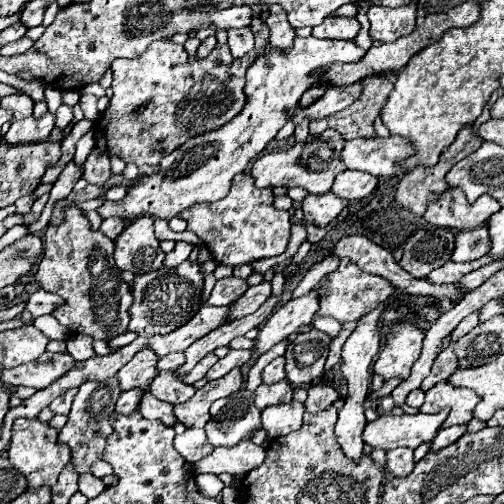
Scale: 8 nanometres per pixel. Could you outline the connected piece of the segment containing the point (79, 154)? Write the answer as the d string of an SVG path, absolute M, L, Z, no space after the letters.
M89 131L76 144L76 151L73 161L78 166L83 167L86 158L89 156L92 149L95 147L95 131Z

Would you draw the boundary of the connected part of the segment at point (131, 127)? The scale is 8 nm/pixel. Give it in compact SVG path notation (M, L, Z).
M266 26L254 32L256 46L244 58L234 58L230 54L228 44L216 44L216 48L206 58L196 58L196 62L190 64L184 46L174 44L170 40L160 40L160 42L152 42L148 50L140 54L138 58L114 60L112 62L114 96L110 98L110 106L104 110L100 118L100 120L110 120L110 122L104 126L104 130L98 130L96 146L108 156L120 156L124 162L134 162L140 168L140 174L156 172L156 168L160 168L160 158L174 152L180 144L184 144L192 136L224 126L244 108L246 70L258 56L264 54L264 48L268 46L268 36L270 32Z

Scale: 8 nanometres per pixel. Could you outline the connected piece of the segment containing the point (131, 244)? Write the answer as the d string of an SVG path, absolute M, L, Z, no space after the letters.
M142 216L134 220L116 240L114 262L120 270L128 270L132 274L144 274L150 270L158 270L164 260L164 252L160 248L158 238L154 236L152 218Z

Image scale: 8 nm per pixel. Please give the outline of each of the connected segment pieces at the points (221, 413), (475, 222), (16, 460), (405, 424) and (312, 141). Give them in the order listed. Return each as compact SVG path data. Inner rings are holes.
M246 388L228 398L220 398L210 408L210 420L204 426L212 446L232 448L260 424L260 410L254 404L254 392Z
M450 188L444 194L430 196L424 220L432 226L452 230L472 230L488 222L488 218L500 210L500 204L490 196L480 196L476 202L468 202L460 188Z
M18 418L12 426L8 460L14 464L14 468L24 472L24 476L28 480L28 490L36 490L44 484L48 484L48 486L56 484L58 474L70 462L70 448L66 444L58 442L58 430L52 428L48 422L40 422L38 418L36 420Z
M448 408L440 410L438 414L422 414L422 412L414 416L384 414L374 422L366 424L362 440L372 448L382 448L382 450L392 450L396 446L414 450L424 442L432 442L446 418L448 418Z
M324 130L320 136L308 136L306 142L292 146L290 150L282 152L270 152L254 160L252 164L252 178L258 188L274 188L274 186L284 186L284 188L304 188L310 194L326 194L330 192L334 178L344 172L342 164L342 148L344 148L344 138L336 130Z

